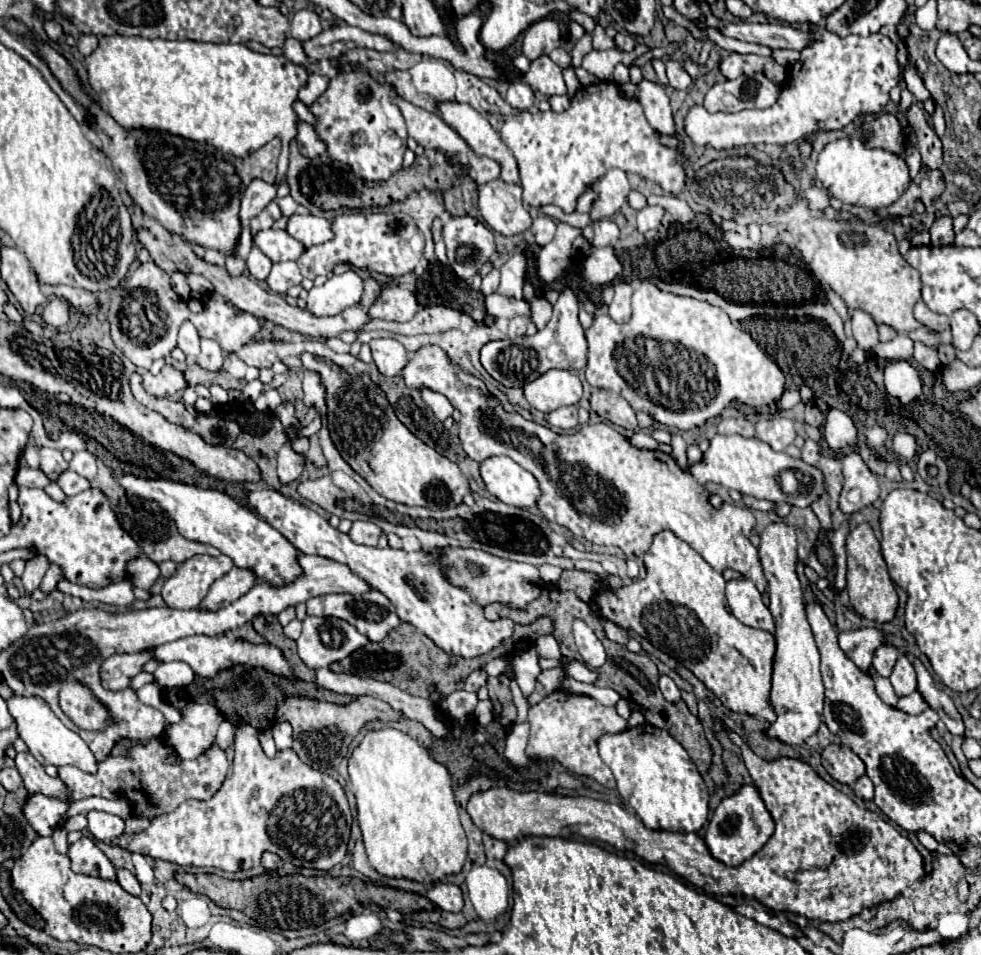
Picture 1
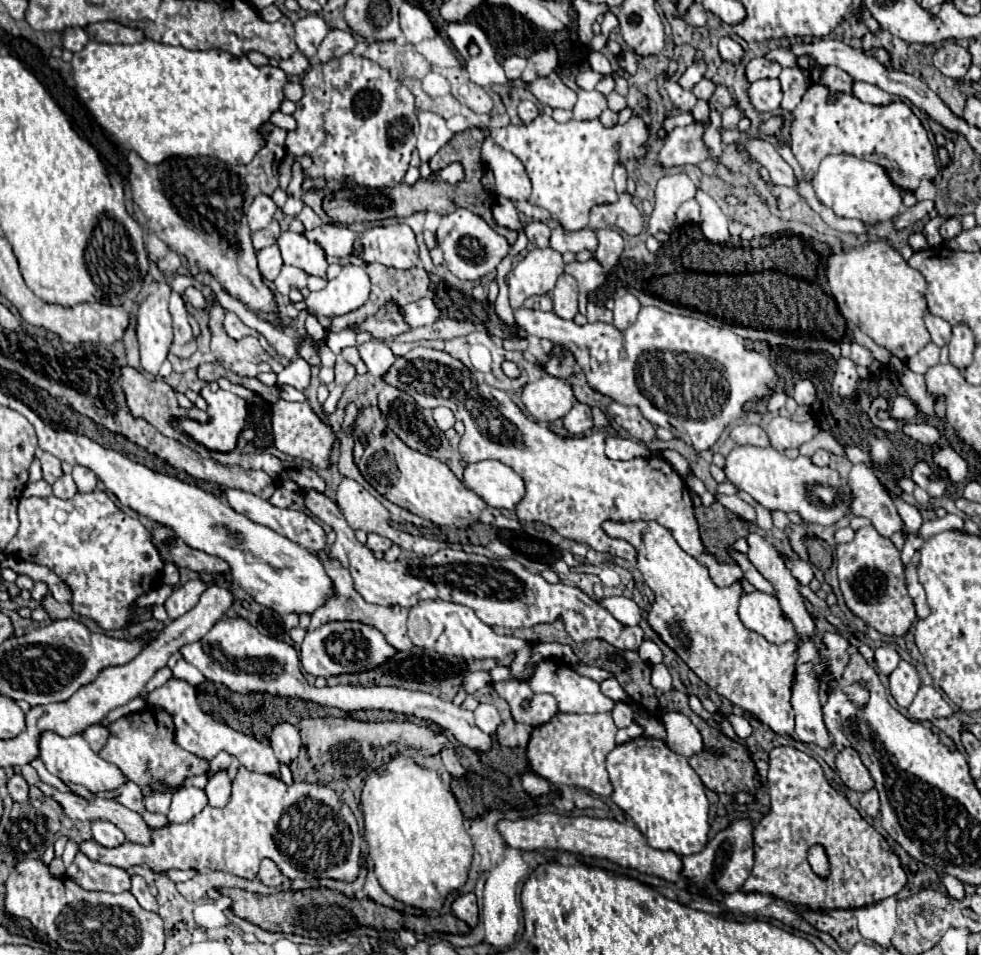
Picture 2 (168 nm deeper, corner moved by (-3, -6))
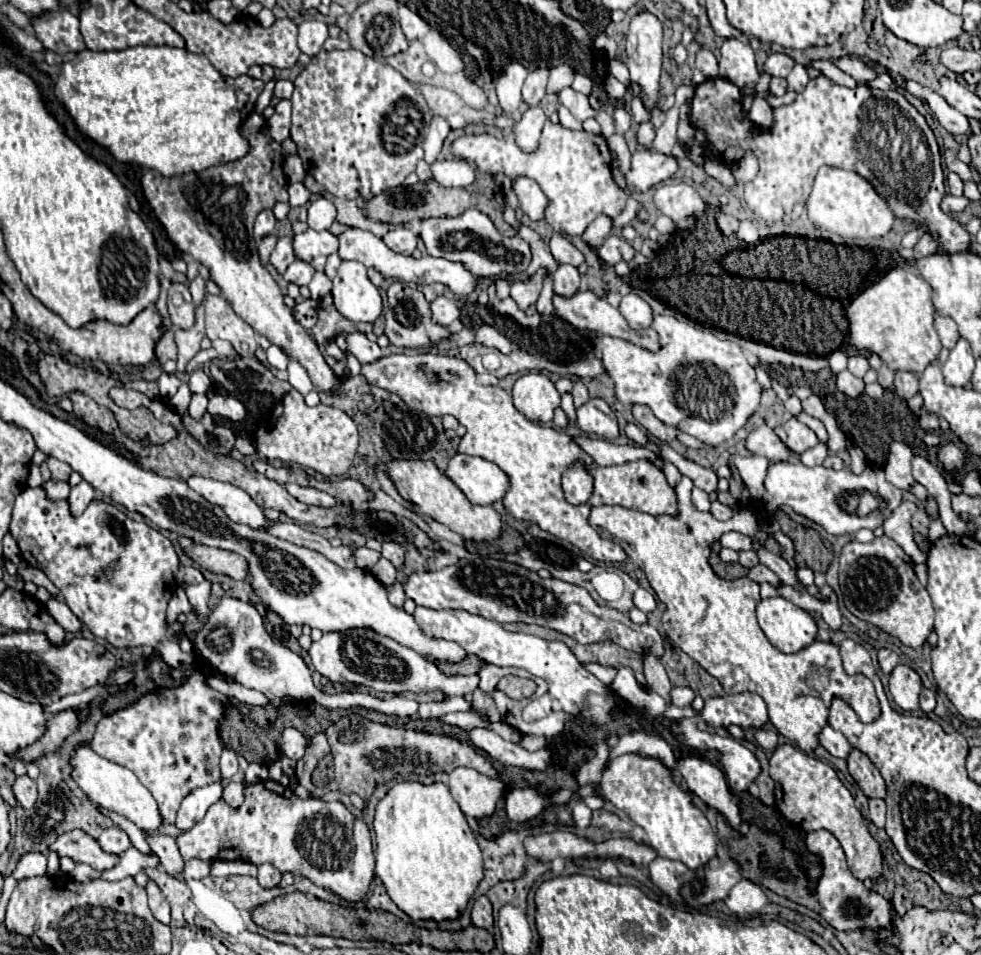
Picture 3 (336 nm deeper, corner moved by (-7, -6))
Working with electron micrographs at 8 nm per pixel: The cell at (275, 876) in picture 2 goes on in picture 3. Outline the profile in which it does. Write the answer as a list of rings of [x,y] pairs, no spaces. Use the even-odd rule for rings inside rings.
[[[261,864],[257,880],[259,880],[259,884],[263,888],[273,888],[273,886],[277,886],[281,882],[281,872],[273,864]]]

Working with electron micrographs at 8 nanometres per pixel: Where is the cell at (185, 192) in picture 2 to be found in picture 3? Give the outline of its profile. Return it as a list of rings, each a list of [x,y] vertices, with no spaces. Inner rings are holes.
[[[251,114],[241,126],[241,134],[251,146],[243,160],[173,178],[165,178],[157,174],[157,170],[145,170],[141,178],[143,194],[163,224],[169,240],[209,270],[211,280],[219,286],[221,296],[233,306],[233,310],[251,324],[255,332],[267,336],[271,344],[299,360],[317,390],[333,390],[339,380],[323,360],[315,340],[285,306],[277,282],[271,278],[267,268],[263,268],[259,254],[255,254],[255,216],[265,208],[273,208],[279,200],[289,200],[289,182],[283,172],[283,148],[269,136],[261,114]]]

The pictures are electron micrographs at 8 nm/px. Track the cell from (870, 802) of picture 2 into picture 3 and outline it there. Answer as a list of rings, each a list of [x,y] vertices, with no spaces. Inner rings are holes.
[[[869,800],[869,812],[871,820],[877,828],[883,828],[885,824],[885,802],[883,800]]]

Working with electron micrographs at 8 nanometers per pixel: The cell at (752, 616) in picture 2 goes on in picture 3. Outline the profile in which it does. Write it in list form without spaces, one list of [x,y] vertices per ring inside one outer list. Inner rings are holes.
[[[781,596],[761,600],[755,608],[755,614],[767,640],[785,654],[799,652],[817,636],[813,618]]]

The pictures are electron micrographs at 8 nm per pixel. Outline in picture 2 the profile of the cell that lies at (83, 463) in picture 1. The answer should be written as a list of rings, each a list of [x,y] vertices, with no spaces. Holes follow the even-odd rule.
[[[83,466],[73,468],[73,480],[77,484],[77,492],[93,492],[97,484],[97,476],[91,470],[85,470]]]

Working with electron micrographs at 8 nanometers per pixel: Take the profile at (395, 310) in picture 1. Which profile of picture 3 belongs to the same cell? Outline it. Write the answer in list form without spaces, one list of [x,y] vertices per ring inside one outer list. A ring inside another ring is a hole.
[[[439,296],[437,300],[431,302],[431,318],[437,324],[451,324],[453,320],[459,318],[459,308],[445,296]]]

